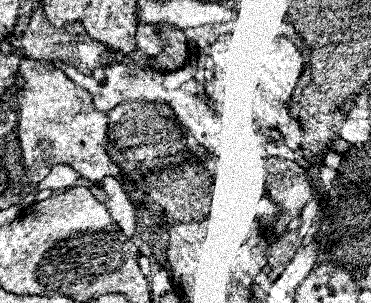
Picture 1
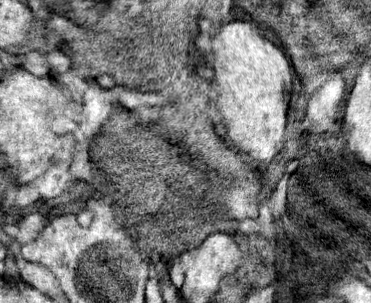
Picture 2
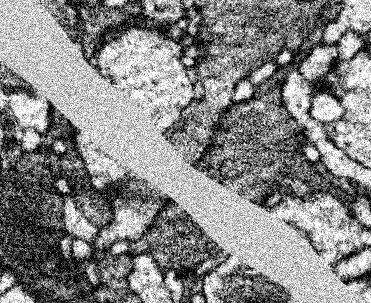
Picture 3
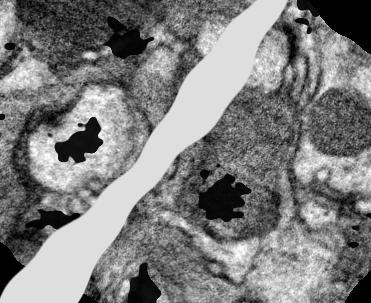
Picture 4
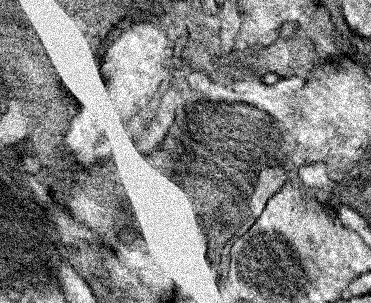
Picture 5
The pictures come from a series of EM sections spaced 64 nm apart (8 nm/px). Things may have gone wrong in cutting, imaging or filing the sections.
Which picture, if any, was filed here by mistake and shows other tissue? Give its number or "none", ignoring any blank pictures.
none

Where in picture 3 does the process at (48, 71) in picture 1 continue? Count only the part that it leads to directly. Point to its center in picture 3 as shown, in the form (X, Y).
(368, 133)

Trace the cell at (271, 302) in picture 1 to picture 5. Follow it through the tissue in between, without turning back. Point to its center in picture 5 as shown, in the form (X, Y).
(78, 296)

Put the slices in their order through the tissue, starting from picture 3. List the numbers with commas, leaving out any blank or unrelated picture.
3, 2, 4, 5, 1

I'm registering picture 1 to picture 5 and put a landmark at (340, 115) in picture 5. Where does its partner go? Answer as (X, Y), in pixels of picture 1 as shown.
(47, 116)

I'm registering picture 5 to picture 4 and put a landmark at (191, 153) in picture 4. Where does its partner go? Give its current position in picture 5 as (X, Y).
(177, 149)

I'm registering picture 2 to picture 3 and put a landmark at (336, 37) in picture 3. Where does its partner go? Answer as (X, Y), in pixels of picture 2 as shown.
(50, 59)

